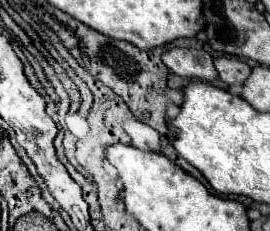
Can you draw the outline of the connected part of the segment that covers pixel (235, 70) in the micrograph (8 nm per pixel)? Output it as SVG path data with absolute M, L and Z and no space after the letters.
M216 58L214 66L218 70L218 78L226 84L242 84L252 70L246 62L238 58Z

